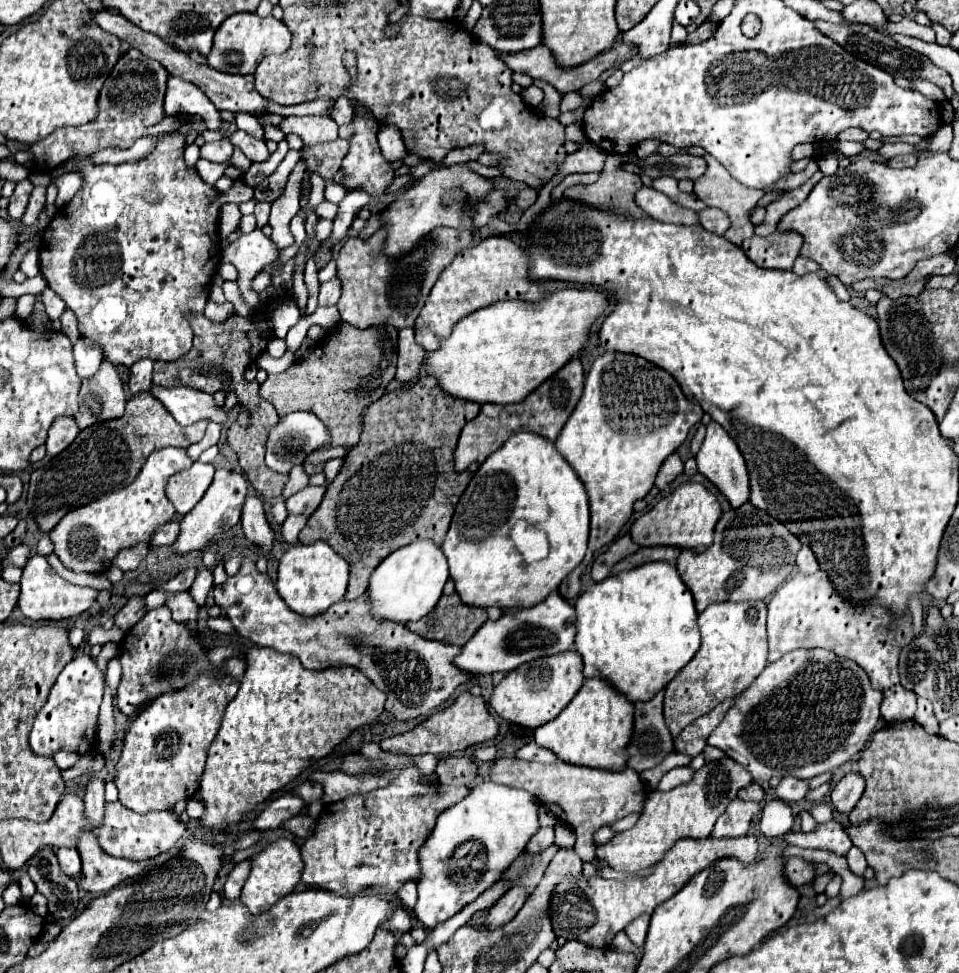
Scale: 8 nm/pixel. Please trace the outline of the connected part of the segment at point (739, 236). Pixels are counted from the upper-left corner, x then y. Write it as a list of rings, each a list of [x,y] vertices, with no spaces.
[[[705,155],[705,161],[707,161],[707,171],[695,179],[695,195],[709,207],[717,207],[721,211],[725,211],[729,217],[731,217],[731,241],[735,245],[741,245],[743,239],[751,237],[755,233],[755,227],[753,223],[747,219],[747,213],[749,209],[753,209],[757,205],[757,201],[767,195],[767,191],[761,191],[761,189],[749,189],[749,187],[743,187],[737,179],[731,177],[731,173],[717,161],[713,159],[711,155]]]

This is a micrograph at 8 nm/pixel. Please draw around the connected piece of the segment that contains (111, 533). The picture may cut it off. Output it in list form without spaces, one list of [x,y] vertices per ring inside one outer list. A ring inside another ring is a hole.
[[[165,447],[153,451],[145,465],[141,467],[137,479],[125,489],[117,489],[109,495],[103,495],[97,501],[91,501],[75,511],[67,513],[49,533],[55,555],[67,569],[73,571],[107,571],[113,557],[139,541],[149,541],[151,533],[173,519],[175,507],[165,495],[165,487],[171,475],[193,465],[193,459],[181,447]]]

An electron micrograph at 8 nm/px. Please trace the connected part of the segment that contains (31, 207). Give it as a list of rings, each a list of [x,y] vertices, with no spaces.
[[[35,187],[33,193],[31,193],[31,197],[29,197],[29,205],[27,205],[23,217],[19,219],[19,225],[21,227],[33,225],[37,221],[39,213],[41,213],[43,205],[45,205],[45,187]]]

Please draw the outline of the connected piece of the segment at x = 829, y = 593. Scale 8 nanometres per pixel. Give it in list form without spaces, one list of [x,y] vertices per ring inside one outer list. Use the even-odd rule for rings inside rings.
[[[817,571],[815,575],[795,573],[793,577],[789,577],[781,587],[777,587],[767,609],[769,663],[799,647],[821,647],[833,651],[835,655],[851,659],[865,669],[865,673],[871,679],[871,685],[883,693],[881,715],[887,723],[913,719],[917,709],[915,695],[901,687],[897,675],[899,653],[913,639],[909,613],[899,621],[891,621],[889,611],[881,605],[873,603],[865,607],[853,607],[841,595],[835,593],[831,581],[827,579],[827,573],[823,571]]]

